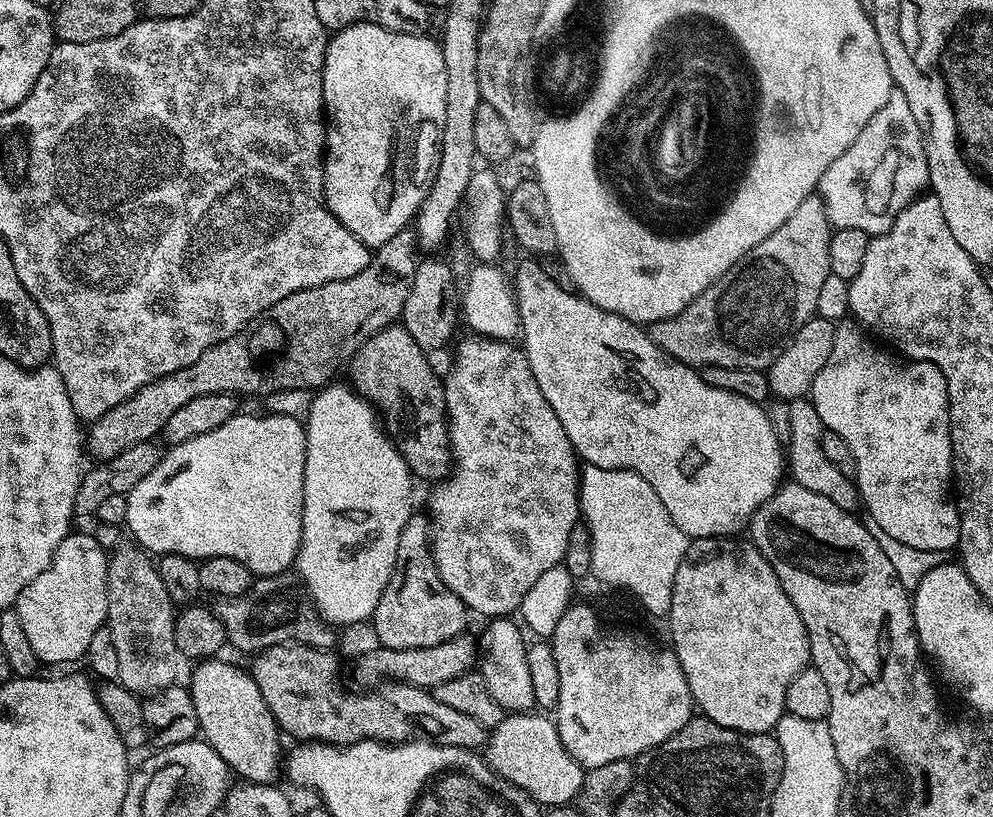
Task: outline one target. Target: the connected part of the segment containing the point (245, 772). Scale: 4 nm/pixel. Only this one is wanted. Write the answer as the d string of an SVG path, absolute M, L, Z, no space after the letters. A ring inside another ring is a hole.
M224 658L202 660L193 667L196 669L192 672L190 691L194 710L198 710L200 732L241 781L271 785L275 781L272 779L282 772L281 729L251 674L220 659Z

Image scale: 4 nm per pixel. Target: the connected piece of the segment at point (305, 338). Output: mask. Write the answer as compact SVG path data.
M406 227L398 230L394 238L385 240L372 252L372 261L366 266L366 270L345 280L286 294L282 302L274 302L274 306L260 313L238 334L210 346L204 351L202 358L198 358L198 362L190 362L190 366L147 384L142 390L126 398L126 402L118 402L118 406L91 421L86 428L87 455L89 452L96 462L113 460L118 458L118 454L122 454L122 450L138 446L138 442L156 440L163 433L166 422L170 422L170 414L174 414L178 406L186 406L190 398L202 398L202 394L230 394L237 398L263 397L273 392L303 392L325 387L335 377L332 375L343 364L345 367L363 344L376 338L372 336L378 335L387 324L396 324L401 319L406 296L414 283L418 263L416 252L418 253L418 245L415 231Z

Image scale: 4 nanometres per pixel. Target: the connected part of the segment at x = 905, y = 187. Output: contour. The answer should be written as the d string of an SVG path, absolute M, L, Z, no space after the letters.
M893 90L886 106L862 126L862 134L822 174L818 195L826 206L833 229L862 230L868 237L880 236L898 218L907 204L929 187L928 155L918 118L910 111L906 94Z

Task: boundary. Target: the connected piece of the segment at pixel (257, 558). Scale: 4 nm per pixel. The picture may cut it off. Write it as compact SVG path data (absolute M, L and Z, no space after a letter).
M237 414L231 416L218 430L209 430L207 434L198 434L198 438L190 438L181 444L171 445L161 455L158 466L134 486L127 494L128 505L126 506L126 528L132 531L132 536L141 549L152 554L182 554L189 556L191 560L201 561L210 558L238 558L242 566L246 566L257 577L279 576L287 573L296 563L296 555L300 549L302 538L302 510L304 509L304 467L306 466L306 434L301 425L275 424L273 417L268 414L264 416L243 416Z

